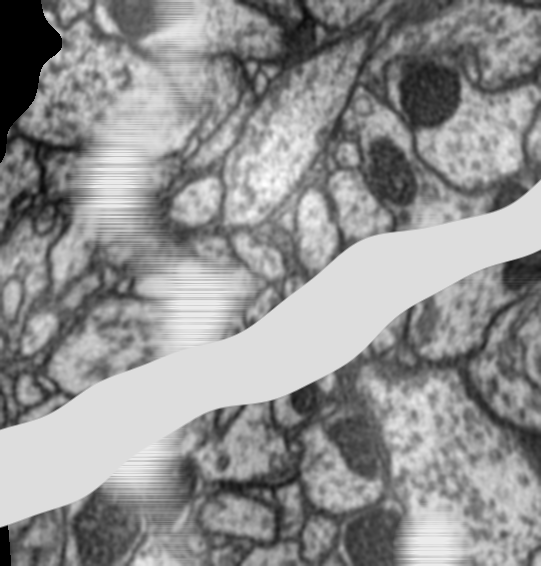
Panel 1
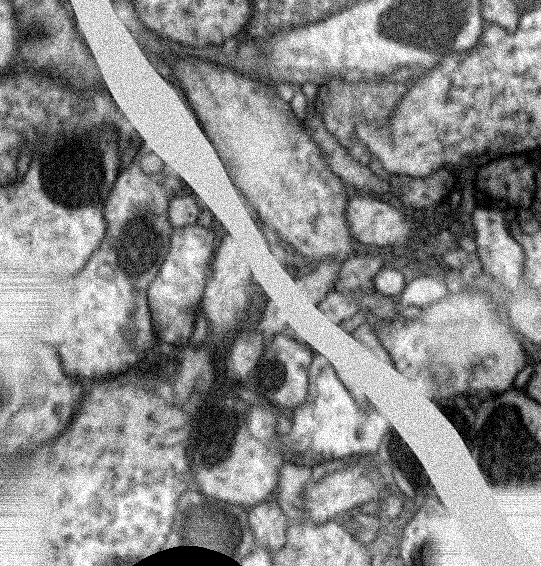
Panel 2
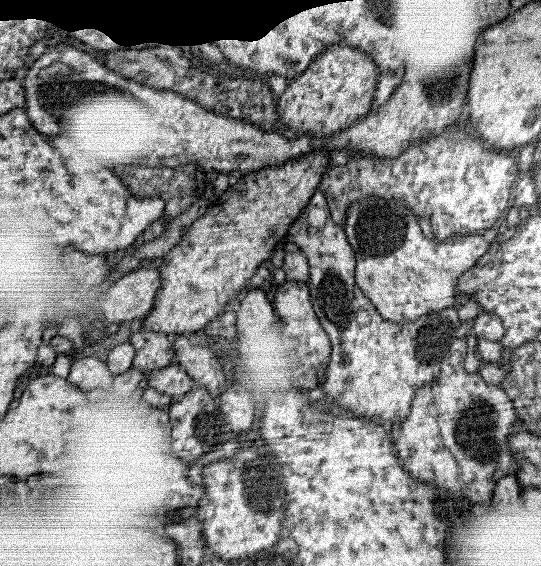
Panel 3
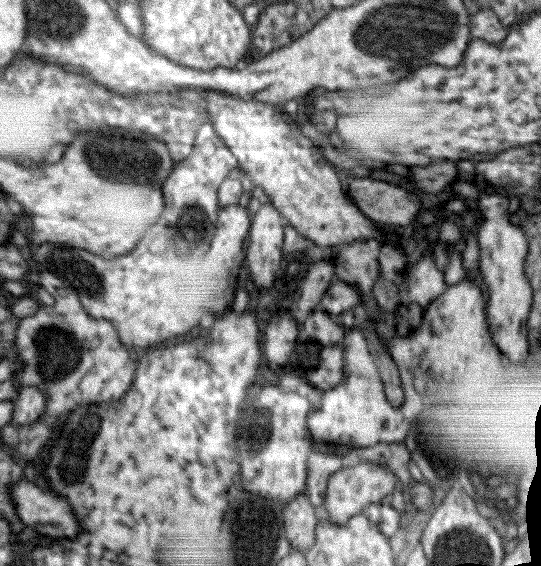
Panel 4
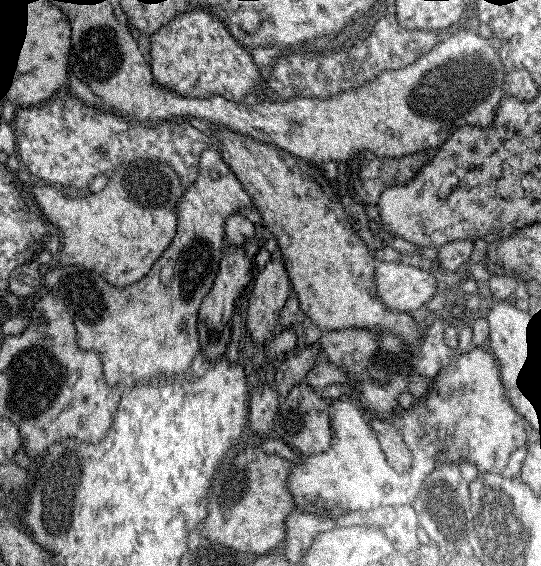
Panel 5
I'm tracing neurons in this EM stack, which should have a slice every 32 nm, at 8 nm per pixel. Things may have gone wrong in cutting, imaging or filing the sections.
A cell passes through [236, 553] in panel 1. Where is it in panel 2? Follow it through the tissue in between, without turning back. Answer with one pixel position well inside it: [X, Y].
[365, 528]

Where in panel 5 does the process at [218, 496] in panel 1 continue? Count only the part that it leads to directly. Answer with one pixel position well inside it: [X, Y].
[341, 552]

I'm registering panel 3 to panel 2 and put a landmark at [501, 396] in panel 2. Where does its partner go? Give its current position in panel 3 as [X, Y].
[5, 481]

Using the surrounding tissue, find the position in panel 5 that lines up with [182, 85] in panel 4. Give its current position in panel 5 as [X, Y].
[183, 112]

